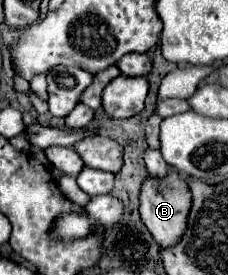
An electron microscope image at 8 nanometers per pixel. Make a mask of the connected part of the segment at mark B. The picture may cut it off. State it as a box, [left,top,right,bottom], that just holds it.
[140,170,190,248]

